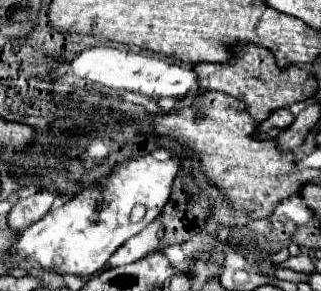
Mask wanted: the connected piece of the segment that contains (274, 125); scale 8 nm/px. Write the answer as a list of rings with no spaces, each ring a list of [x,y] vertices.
[[[283,108],[283,110],[277,110],[273,112],[265,122],[259,124],[257,128],[257,136],[265,136],[271,140],[271,138],[277,138],[283,130],[287,130],[291,126],[291,122],[295,120],[295,116],[291,114],[291,110]]]

